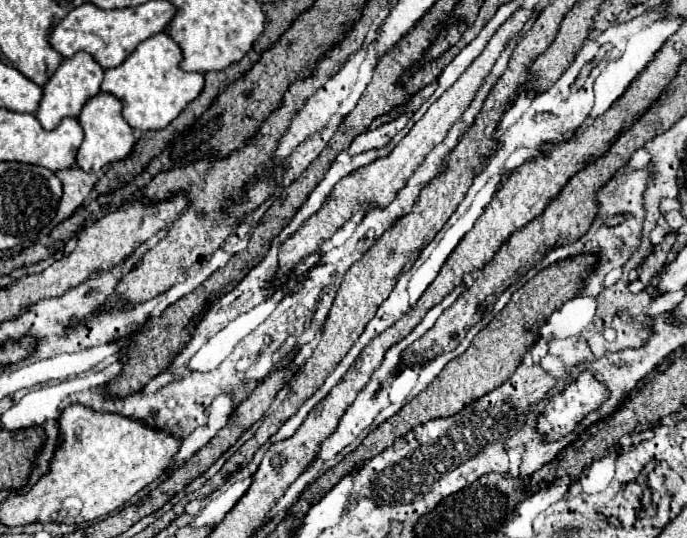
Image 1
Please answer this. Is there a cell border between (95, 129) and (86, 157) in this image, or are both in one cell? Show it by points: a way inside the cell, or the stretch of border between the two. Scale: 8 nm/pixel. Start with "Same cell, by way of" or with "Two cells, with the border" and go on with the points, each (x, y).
Same cell, by way of (92, 143)

